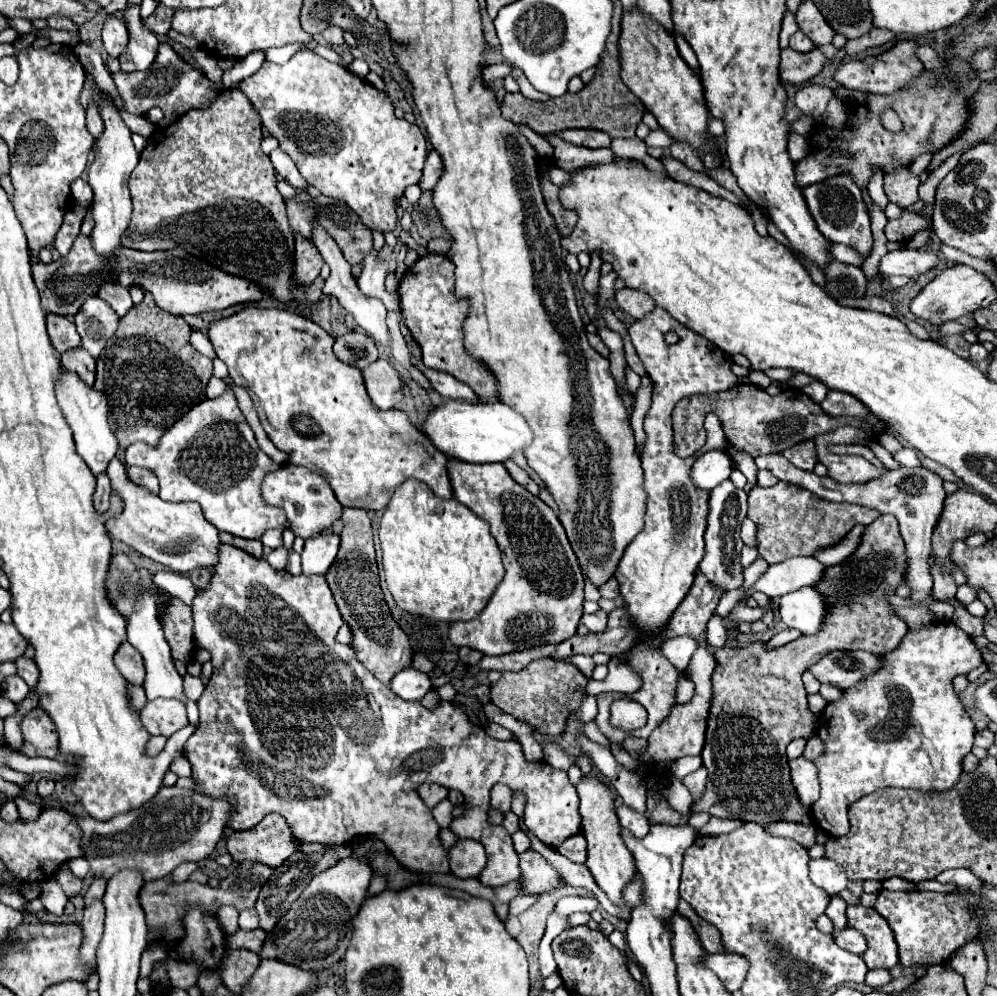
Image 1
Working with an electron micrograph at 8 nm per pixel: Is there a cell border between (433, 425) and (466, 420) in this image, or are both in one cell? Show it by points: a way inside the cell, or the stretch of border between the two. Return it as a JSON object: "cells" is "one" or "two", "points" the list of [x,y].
{"cells":"one","points":[[450,422]]}

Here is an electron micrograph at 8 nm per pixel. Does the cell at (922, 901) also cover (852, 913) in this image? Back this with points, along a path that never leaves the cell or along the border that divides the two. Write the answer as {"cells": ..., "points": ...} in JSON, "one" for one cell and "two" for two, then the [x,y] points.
{"cells":"two","points":[[874,907],[888,921],[890,928],[892,928],[892,930],[894,931],[894,936],[896,942],[898,943],[899,962]]}

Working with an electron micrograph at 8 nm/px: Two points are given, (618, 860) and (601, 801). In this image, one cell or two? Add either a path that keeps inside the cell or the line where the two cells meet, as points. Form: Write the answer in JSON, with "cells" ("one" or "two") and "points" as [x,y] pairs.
{"cells":"one","points":[[607,858]]}

